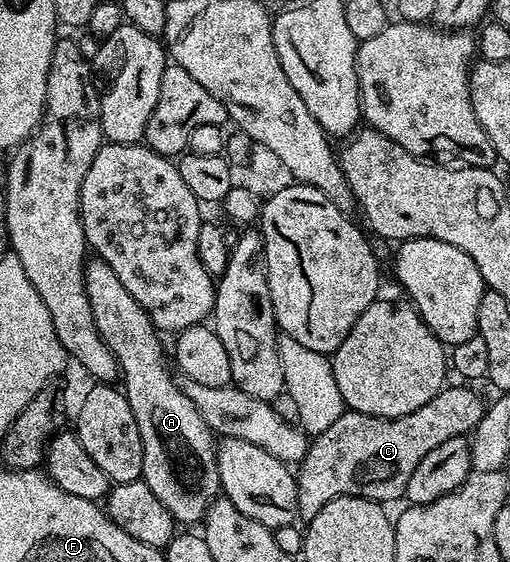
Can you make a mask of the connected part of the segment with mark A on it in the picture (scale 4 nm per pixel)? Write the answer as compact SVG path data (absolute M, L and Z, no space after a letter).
M97 255L92 256L83 266L83 286L89 299L89 307L93 307L93 320L97 323L97 331L101 339L105 339L109 351L113 351L113 355L119 361L121 388L127 394L127 402L129 407L133 407L133 415L141 431L143 444L141 480L149 487L149 491L153 491L153 495L157 495L157 499L161 499L161 503L165 503L165 507L169 507L176 522L183 524L184 521L187 524L184 526L194 526L191 525L194 521L195 524L202 522L207 514L207 508L221 493L215 454L216 434L211 432L197 407L189 403L189 395L181 391L178 380L174 376L171 378L171 373L167 370L167 361L163 358L163 345L159 342L160 330L151 322L141 303L137 303L137 299L133 299L133 295L125 291L125 286L121 284L121 279L117 279L113 267Z

